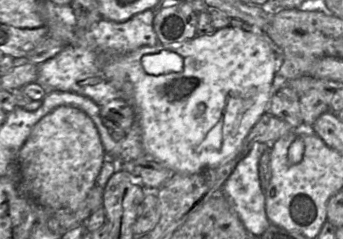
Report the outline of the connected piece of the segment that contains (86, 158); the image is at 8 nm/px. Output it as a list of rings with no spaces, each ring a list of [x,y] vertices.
[[[59,106],[44,116],[32,129],[18,152],[21,172],[19,193],[33,199],[44,209],[77,210],[95,186],[105,161],[105,151],[93,120],[82,110],[72,106]]]

